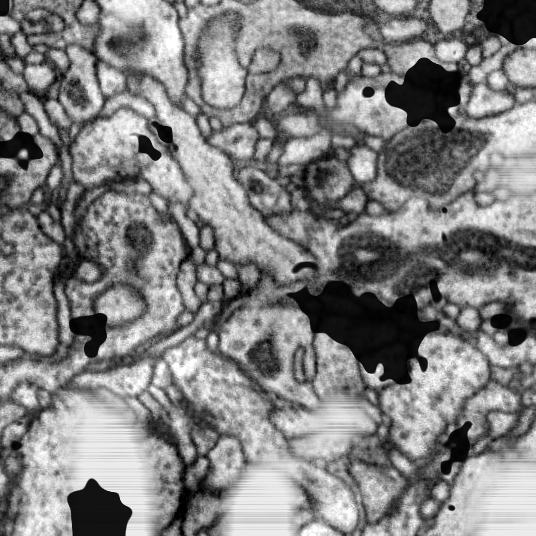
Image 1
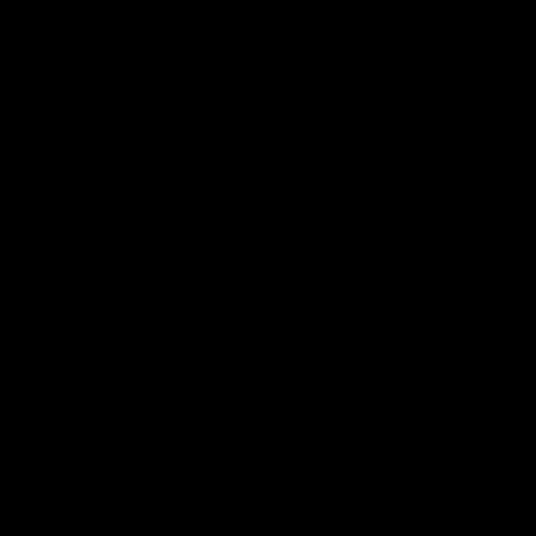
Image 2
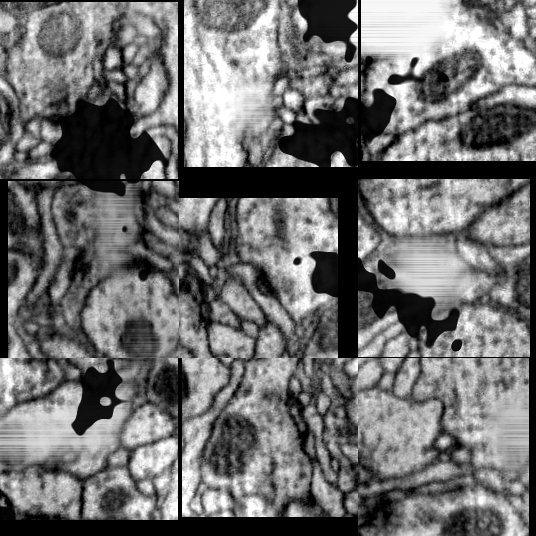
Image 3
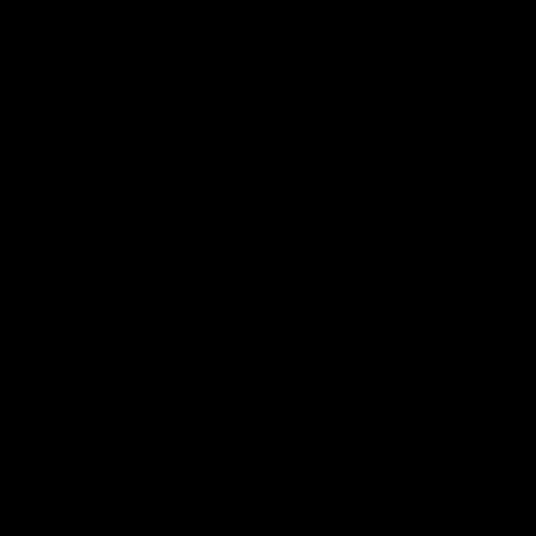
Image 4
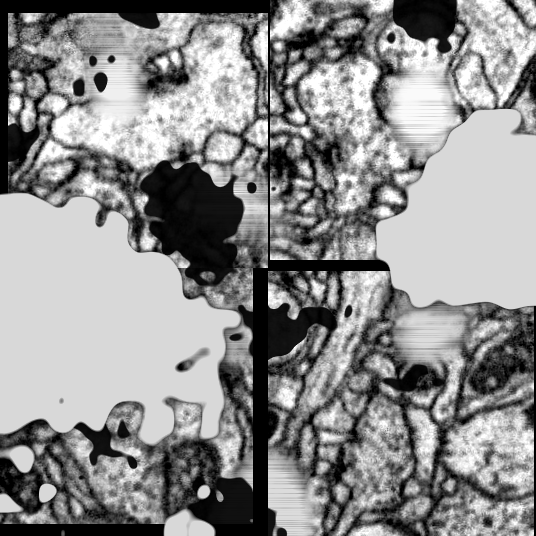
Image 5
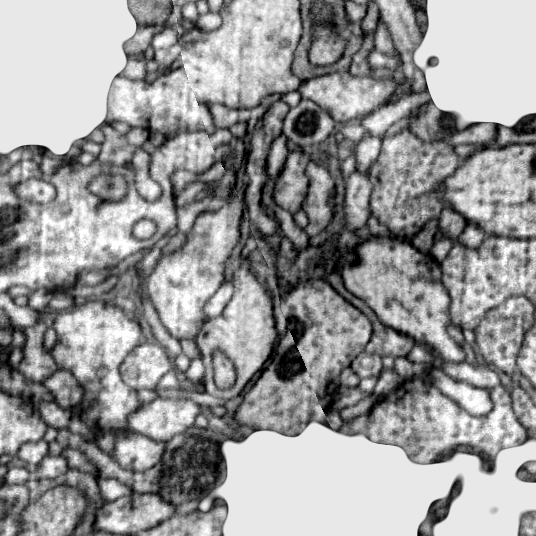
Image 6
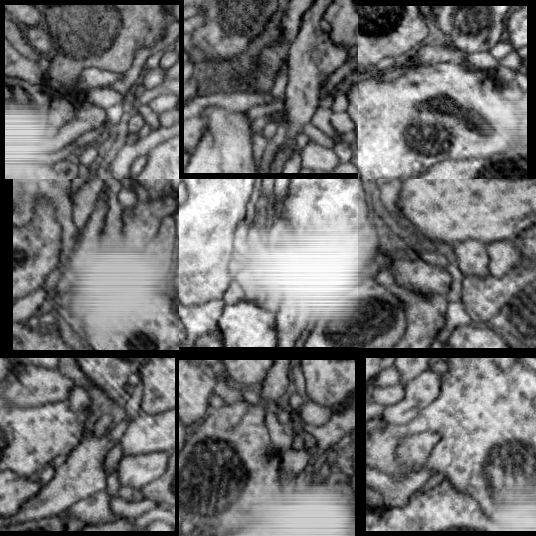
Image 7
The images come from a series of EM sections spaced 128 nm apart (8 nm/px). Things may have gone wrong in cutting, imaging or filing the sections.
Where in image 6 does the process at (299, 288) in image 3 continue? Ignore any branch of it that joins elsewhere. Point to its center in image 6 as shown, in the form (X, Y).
(291, 187)

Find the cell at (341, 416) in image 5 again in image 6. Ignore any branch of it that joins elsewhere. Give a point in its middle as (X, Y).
(354, 131)

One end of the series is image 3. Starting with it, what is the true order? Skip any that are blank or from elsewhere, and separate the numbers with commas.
3, 7, 6, 5, 1

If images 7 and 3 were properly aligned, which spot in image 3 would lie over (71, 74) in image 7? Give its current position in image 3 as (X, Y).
(53, 70)

